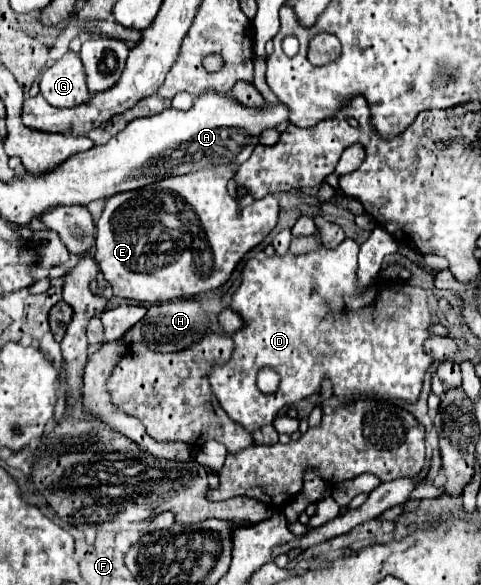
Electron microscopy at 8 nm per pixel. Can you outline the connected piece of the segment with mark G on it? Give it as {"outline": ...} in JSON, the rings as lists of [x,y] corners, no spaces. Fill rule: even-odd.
{"outline":[[[66,53],[60,61],[42,73],[40,81],[42,97],[56,109],[70,109],[84,105],[90,99],[82,61],[76,53]]]}

